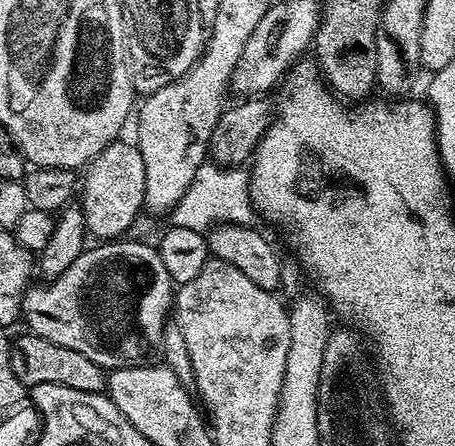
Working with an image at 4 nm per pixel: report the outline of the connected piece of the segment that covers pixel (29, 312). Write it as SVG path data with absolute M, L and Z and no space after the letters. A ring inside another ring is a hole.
M117 238L95 246L97 248L89 247L81 256L74 258L74 262L70 262L70 266L66 266L56 280L33 283L24 293L20 315L23 323L28 323L27 331L31 335L41 336L70 350L78 350L78 354L86 354L84 300L86 294L94 294L88 290L88 282L96 280L96 270L102 268L100 264L114 264L114 256L134 256L134 238Z

